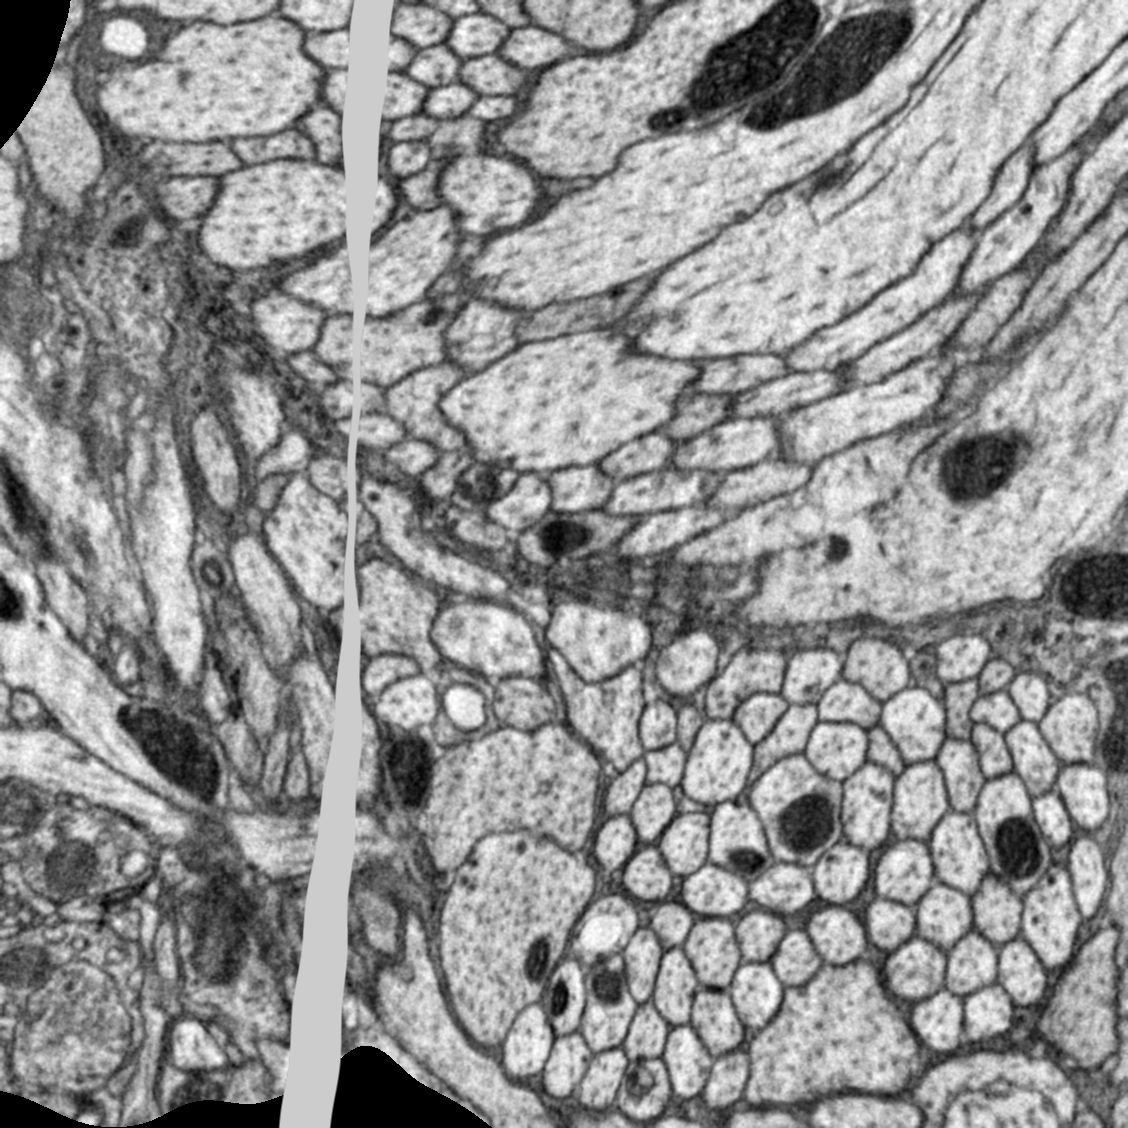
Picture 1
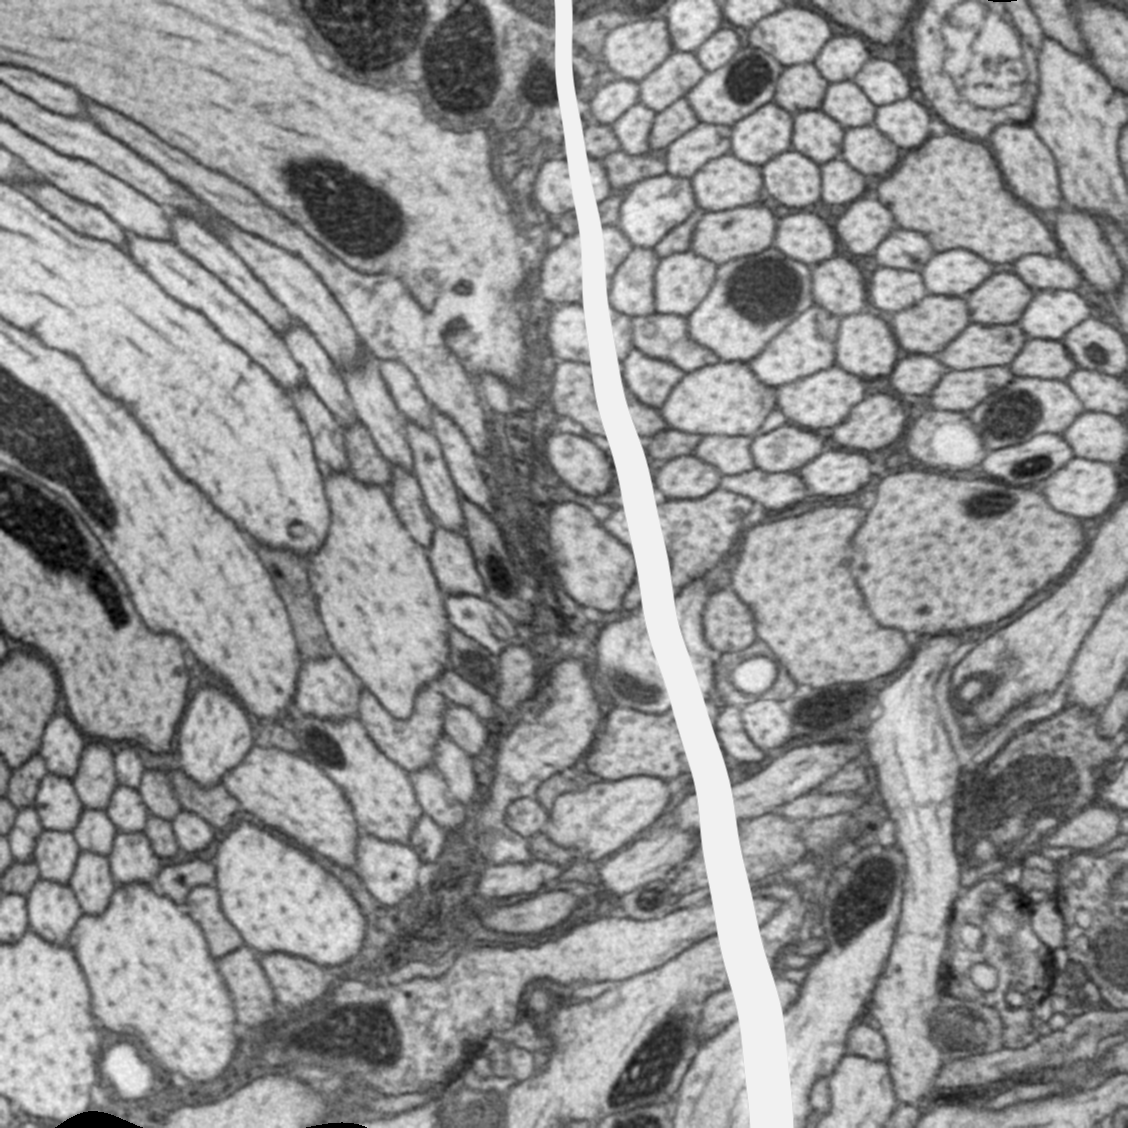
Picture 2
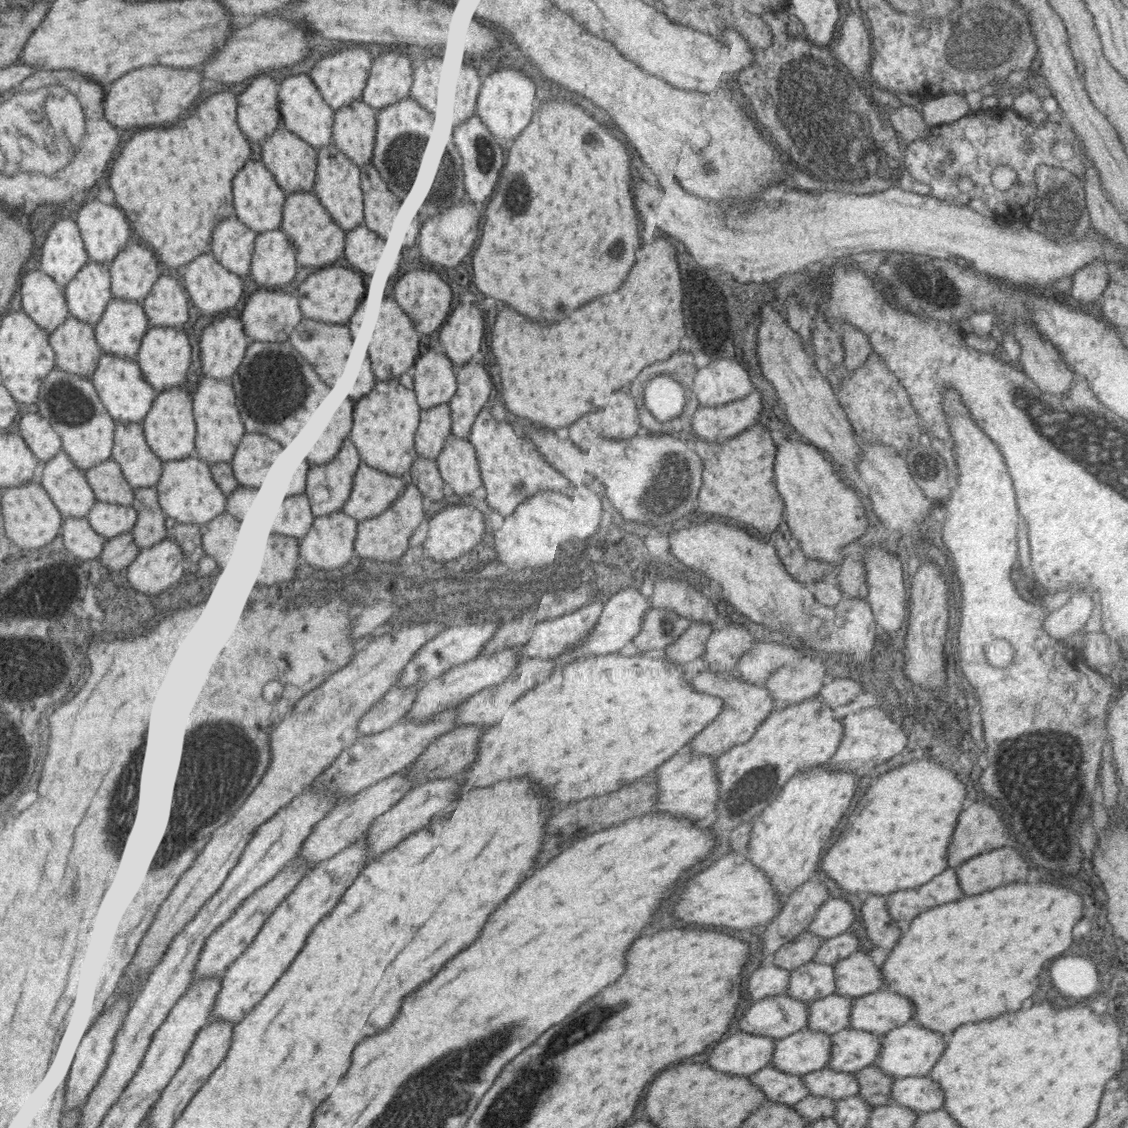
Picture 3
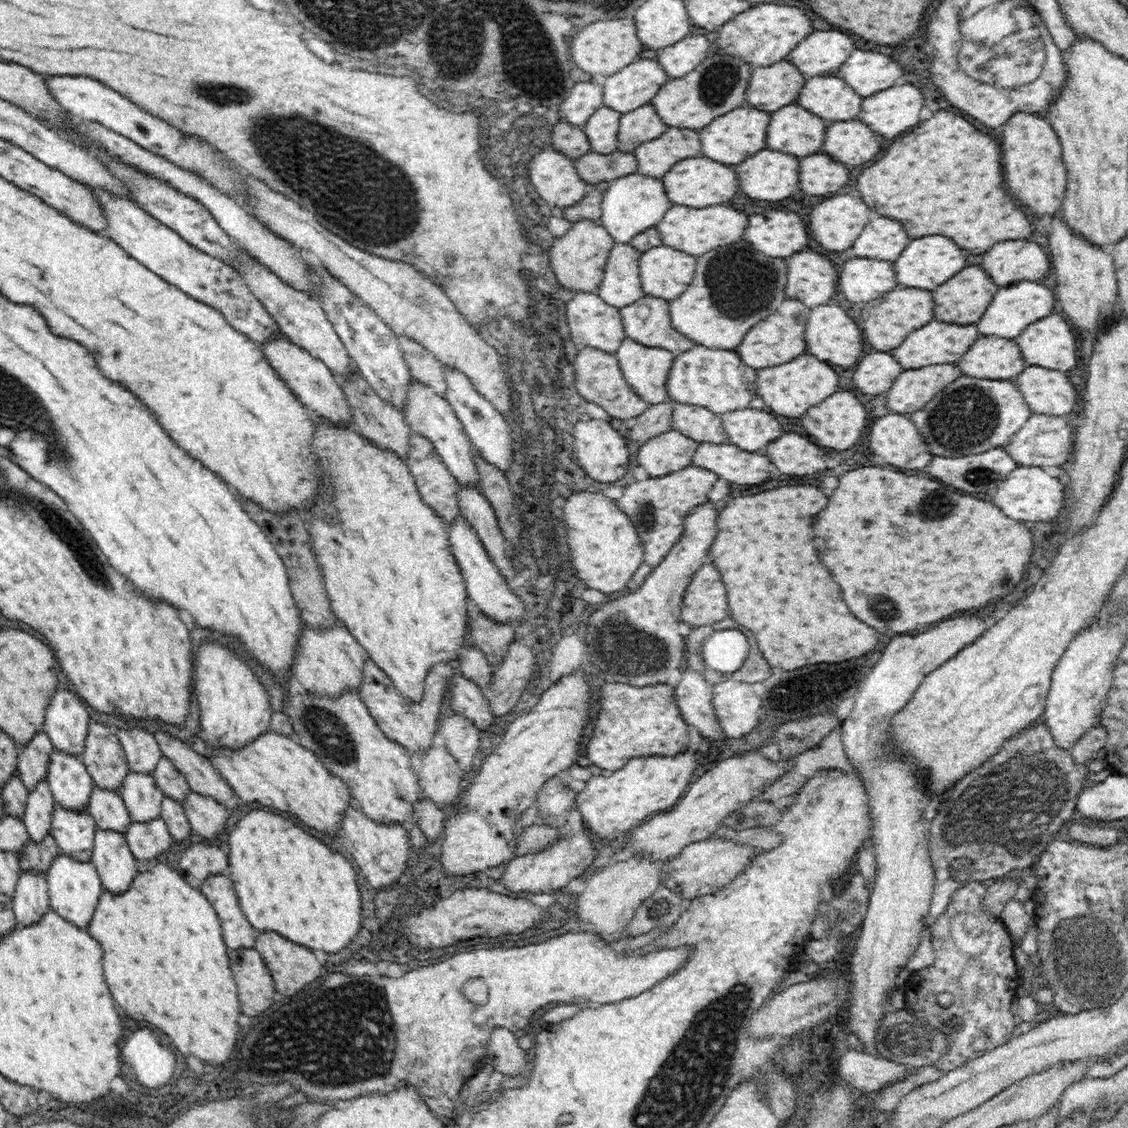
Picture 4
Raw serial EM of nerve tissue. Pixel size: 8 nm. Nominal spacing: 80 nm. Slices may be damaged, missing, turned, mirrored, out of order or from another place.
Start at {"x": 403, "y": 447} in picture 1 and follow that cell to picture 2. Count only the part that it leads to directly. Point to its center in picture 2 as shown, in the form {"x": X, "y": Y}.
{"x": 464, "y": 728}

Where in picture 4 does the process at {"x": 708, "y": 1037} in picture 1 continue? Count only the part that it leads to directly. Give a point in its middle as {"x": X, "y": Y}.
{"x": 962, "y": 300}

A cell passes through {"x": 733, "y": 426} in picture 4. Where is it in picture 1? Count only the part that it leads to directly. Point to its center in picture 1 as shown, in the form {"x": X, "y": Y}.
{"x": 654, "y": 809}

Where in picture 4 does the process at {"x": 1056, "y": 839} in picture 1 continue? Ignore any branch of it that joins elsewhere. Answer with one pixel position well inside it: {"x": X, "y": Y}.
{"x": 679, "y": 60}

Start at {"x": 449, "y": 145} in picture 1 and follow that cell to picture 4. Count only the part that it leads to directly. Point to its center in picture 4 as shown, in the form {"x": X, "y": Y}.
{"x": 173, "y": 784}

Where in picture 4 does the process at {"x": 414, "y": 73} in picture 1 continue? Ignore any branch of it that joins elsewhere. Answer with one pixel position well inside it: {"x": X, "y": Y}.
{"x": 107, "y": 808}

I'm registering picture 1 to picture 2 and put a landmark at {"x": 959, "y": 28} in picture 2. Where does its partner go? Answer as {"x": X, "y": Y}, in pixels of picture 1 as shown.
{"x": 1029, "y": 1113}

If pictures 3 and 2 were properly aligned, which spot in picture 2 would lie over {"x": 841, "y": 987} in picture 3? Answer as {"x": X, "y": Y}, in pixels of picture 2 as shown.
{"x": 117, "y": 832}

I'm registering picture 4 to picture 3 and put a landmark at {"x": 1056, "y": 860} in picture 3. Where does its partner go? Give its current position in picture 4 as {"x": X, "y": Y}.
{"x": 268, "y": 1049}

